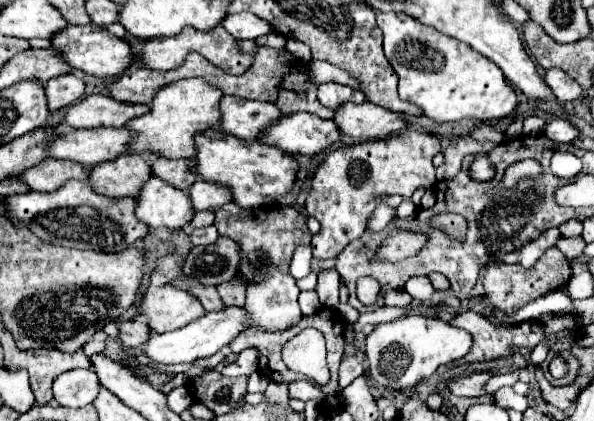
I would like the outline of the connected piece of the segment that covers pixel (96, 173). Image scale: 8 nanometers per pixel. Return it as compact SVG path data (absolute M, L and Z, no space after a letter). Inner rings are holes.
M118 156L106 164L96 164L88 168L88 184L98 194L110 198L138 196L140 186L150 178L150 162L134 156Z

